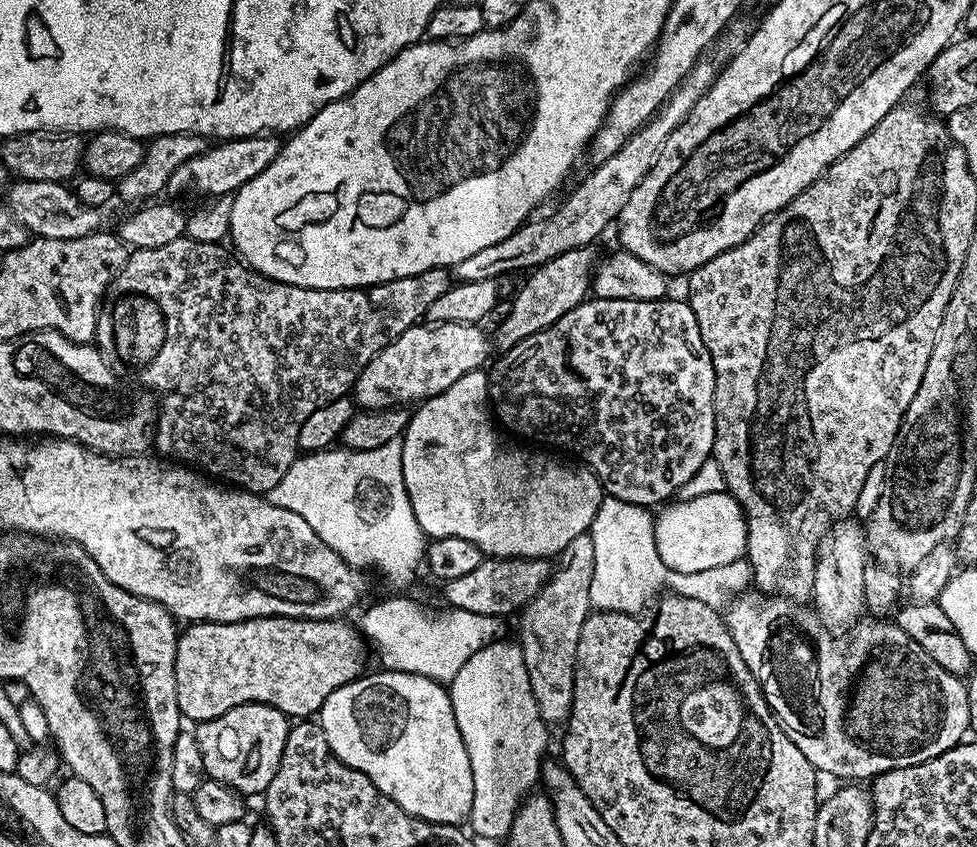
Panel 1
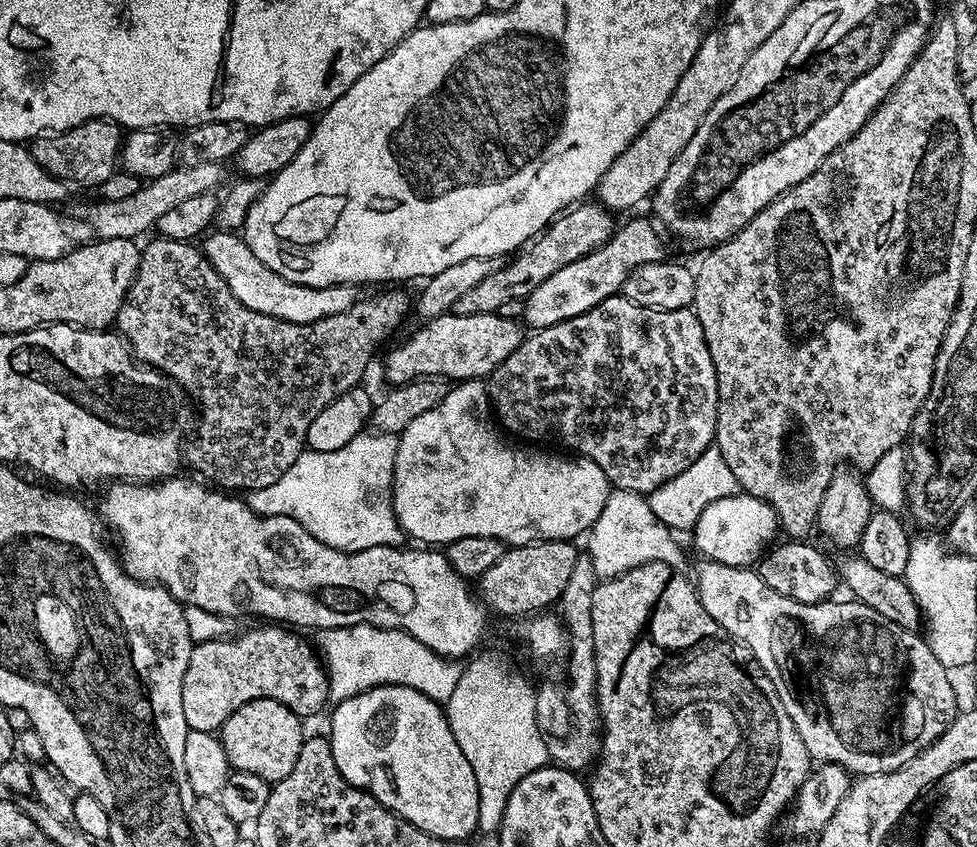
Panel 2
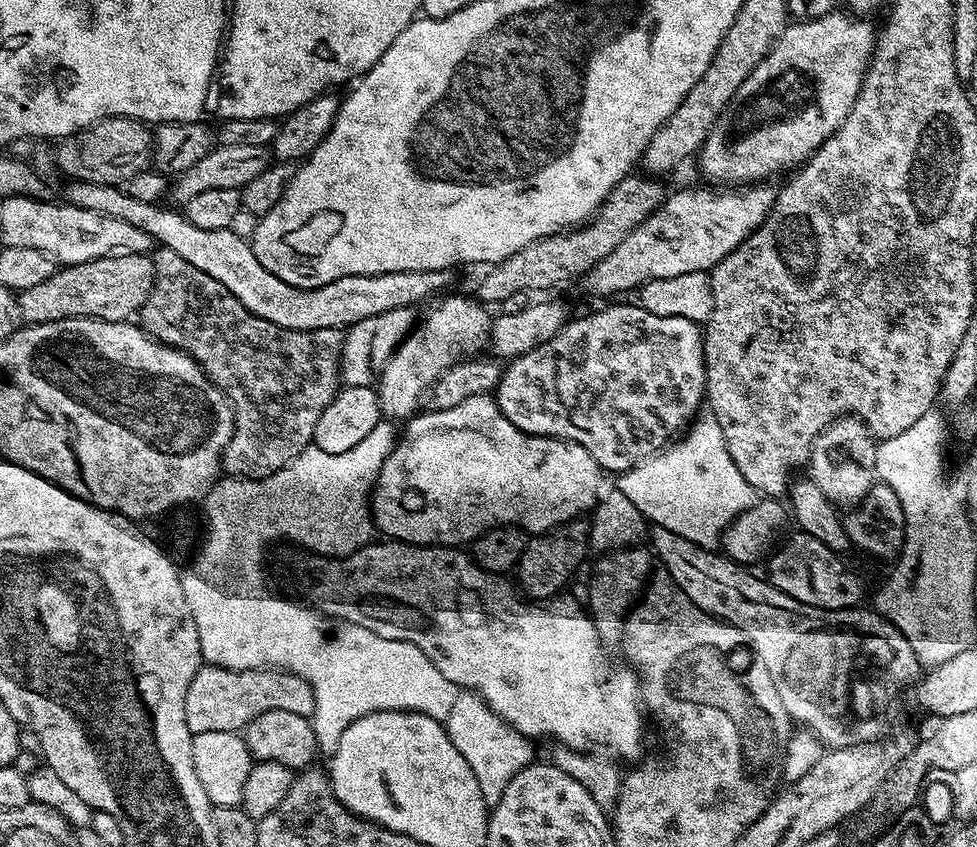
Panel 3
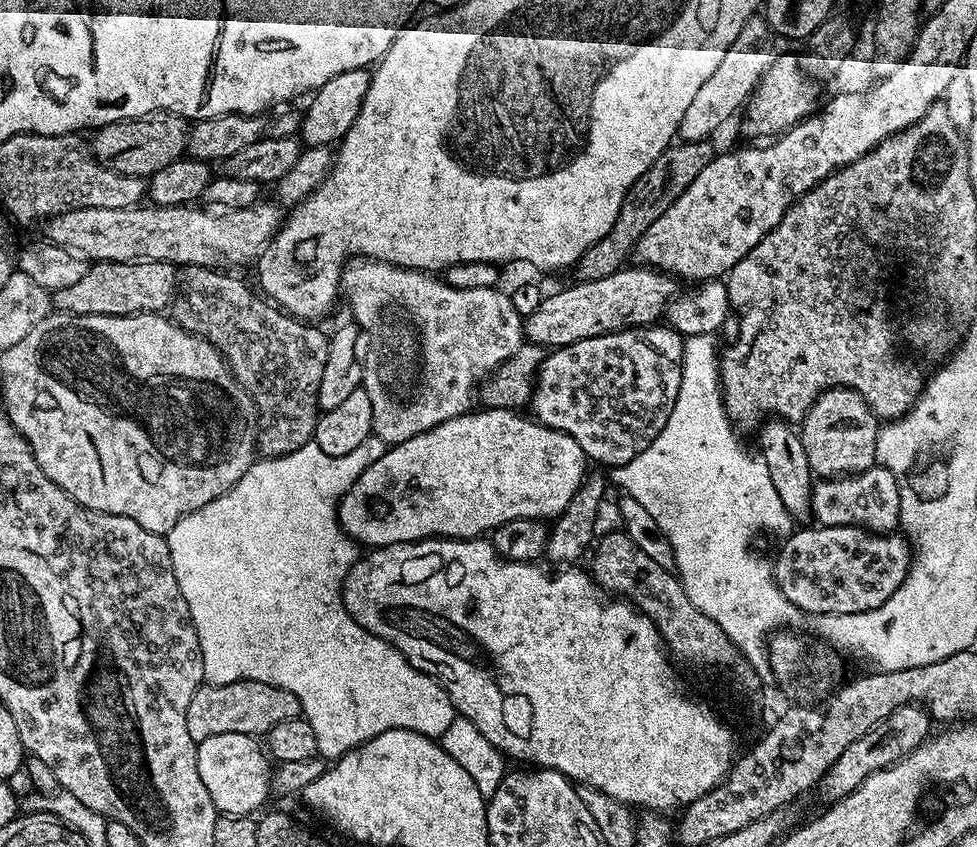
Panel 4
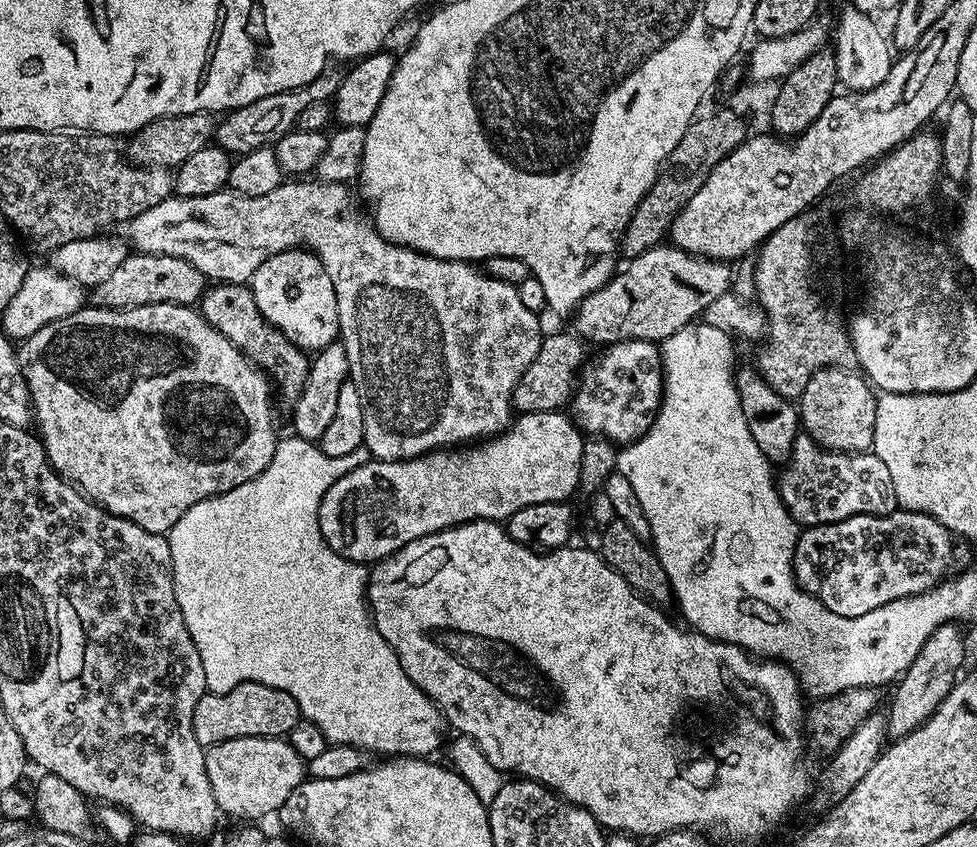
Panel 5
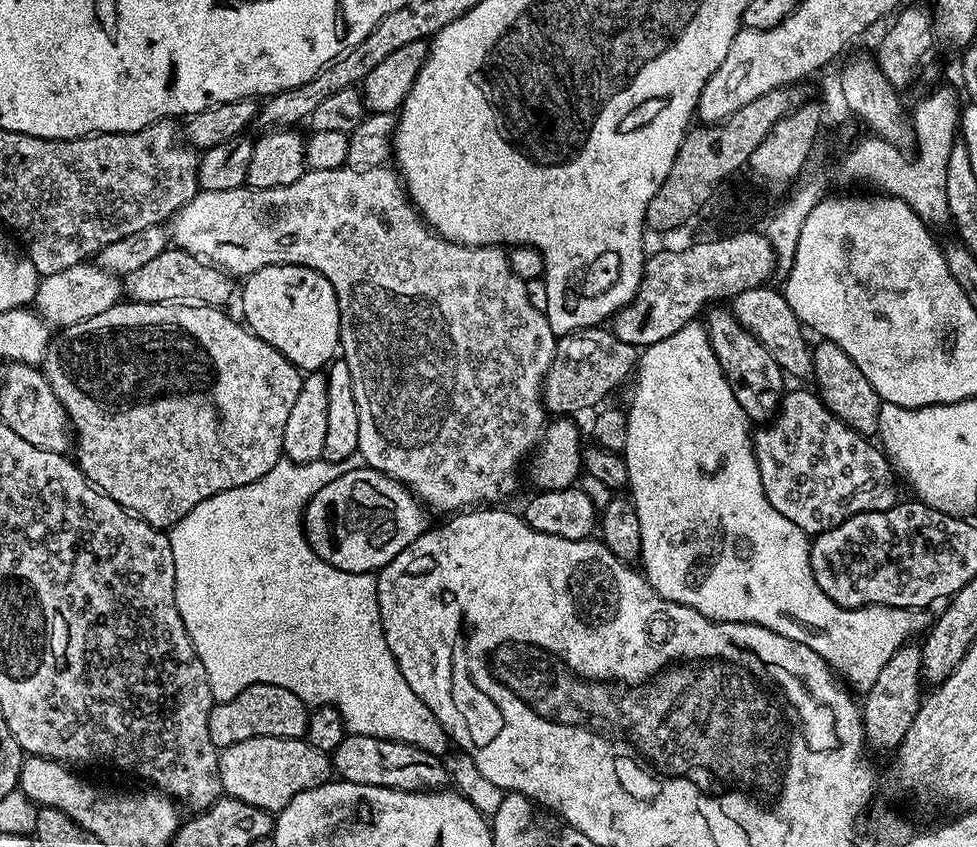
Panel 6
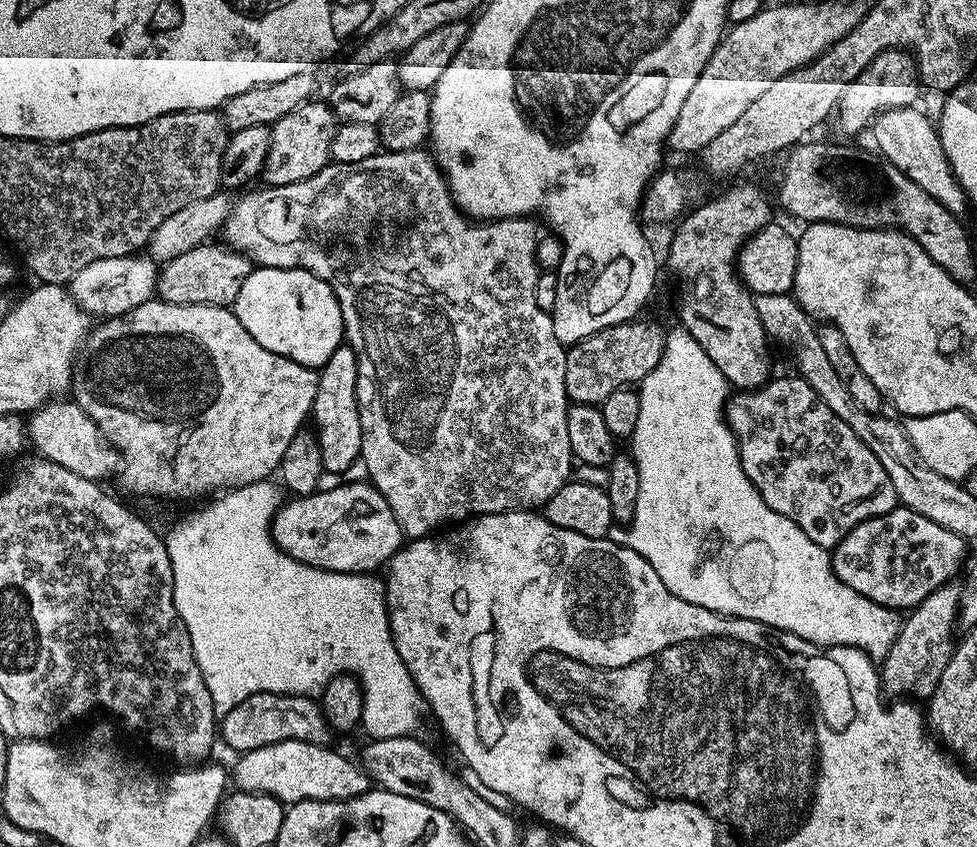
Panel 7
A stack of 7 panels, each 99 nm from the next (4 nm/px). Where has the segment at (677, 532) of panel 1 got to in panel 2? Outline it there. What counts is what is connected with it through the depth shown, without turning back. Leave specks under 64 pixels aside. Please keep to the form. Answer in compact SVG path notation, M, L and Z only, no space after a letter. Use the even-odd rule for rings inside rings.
M737 494L710 502L710 506L706 506L696 520L696 527L691 529L690 536L705 561L747 568L755 565L762 554L769 551L776 532L778 536L776 511L769 504L747 494Z

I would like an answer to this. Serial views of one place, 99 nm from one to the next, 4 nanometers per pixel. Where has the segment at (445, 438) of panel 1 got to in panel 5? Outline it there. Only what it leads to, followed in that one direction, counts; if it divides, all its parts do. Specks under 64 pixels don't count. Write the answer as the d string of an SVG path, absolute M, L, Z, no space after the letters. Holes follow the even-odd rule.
M563 411L521 412L514 423L497 436L487 437L471 446L427 452L425 456L415 456L412 460L369 459L368 463L338 478L338 482L326 490L320 503L322 538L330 550L342 558L372 566L402 546L444 528L456 528L472 520L504 522L522 510L522 506L568 500L571 492L575 493L580 487L584 441L580 429Z

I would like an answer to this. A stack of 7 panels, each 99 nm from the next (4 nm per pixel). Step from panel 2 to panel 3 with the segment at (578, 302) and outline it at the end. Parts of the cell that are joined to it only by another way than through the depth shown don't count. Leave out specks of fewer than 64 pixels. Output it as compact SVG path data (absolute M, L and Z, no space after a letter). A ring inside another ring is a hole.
M755 184L747 188L720 191L708 186L703 187L686 188L673 195L671 193L664 203L654 210L654 214L646 218L646 222L630 230L630 234L626 234L626 239L613 253L608 254L602 262L598 262L598 266L588 271L588 275L582 280L585 290L592 296L616 298L619 297L616 296L619 292L628 292L631 288L632 291L639 289L640 285L658 278L711 271L714 265L732 253L765 220L776 200L777 193L775 187L770 187L770 184Z

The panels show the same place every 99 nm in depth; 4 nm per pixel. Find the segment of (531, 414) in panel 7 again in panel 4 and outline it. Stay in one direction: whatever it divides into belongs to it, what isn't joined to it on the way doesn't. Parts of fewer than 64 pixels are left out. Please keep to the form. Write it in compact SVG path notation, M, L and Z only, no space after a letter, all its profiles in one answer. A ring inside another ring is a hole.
M257 202L251 208L229 208L227 210L213 210L208 206L137 206L135 208L119 208L106 210L105 208L83 208L70 210L57 216L49 216L43 225L49 241L63 248L68 248L92 262L102 260L161 260L167 264L187 266L198 264L201 266L219 265L219 260L229 260L232 264L240 264L243 260L255 261L264 247L271 242L282 223L282 212L275 203L264 204ZM356 258L345 267L342 292L348 295L351 319L361 333L369 332L376 343L376 368L365 371L362 387L370 394L374 413L372 435L384 445L401 444L406 438L414 438L414 434L422 434L450 418L473 411L481 383L525 343L524 321L518 310L514 310L511 295L500 291L499 287L458 290L431 271L399 268L397 264L383 264L380 260Z

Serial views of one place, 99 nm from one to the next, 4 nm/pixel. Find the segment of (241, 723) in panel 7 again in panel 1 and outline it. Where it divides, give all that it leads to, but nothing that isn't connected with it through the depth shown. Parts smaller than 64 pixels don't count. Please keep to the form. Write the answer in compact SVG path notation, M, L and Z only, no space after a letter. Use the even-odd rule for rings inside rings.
M263 616L262 618L250 618L242 622L218 622L210 624L207 622L192 622L188 628L179 633L176 637L176 657L174 658L174 678L176 679L176 697L180 707L181 717L185 721L203 722L213 720L226 710L234 710L234 706L239 704L269 704L278 710L282 710L284 715L289 718L312 718L319 713L320 707L338 690L338 686L346 686L351 680L356 679L365 671L364 668L364 646L366 640L355 627L353 629L347 624L347 619L337 618L334 620L307 620L297 616Z

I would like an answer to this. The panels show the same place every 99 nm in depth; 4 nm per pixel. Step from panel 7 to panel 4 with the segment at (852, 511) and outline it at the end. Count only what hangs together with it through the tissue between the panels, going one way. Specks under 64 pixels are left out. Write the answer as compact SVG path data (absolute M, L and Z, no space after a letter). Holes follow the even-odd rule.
M883 466L847 476L820 478L812 486L812 514L817 525L867 528L873 533L895 533L900 528L900 499L894 474Z

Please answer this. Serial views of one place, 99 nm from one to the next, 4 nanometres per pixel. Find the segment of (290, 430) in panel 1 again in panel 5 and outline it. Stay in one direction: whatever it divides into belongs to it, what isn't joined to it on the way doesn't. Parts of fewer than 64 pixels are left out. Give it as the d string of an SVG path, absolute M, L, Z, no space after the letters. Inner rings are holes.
M216 282L205 291L198 301L198 310L222 334L222 338L230 338L242 355L247 356L274 385L275 391L287 402L295 402L302 394L308 377L310 356L300 348L282 330L265 318L254 302L254 294L247 283L225 284Z

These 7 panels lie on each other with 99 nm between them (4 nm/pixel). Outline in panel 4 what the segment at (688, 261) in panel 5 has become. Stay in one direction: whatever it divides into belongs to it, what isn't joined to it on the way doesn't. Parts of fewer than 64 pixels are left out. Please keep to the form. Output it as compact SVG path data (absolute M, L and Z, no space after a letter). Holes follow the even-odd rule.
M625 266L614 274L606 274L606 278L597 280L581 280L572 282L569 288L560 288L557 292L548 292L543 302L534 310L534 314L523 317L524 338L529 344L537 344L539 348L551 350L570 346L574 342L582 342L582 338L598 338L602 334L620 332L624 328L643 328L657 323L656 320L665 315L668 303L677 295L677 281L671 275L647 266Z

